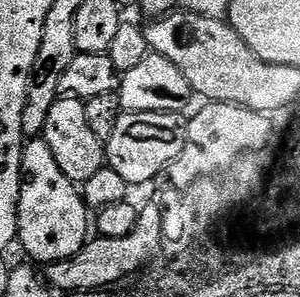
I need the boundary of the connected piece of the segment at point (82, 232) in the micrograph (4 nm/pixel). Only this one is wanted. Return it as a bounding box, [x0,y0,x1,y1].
[18,139,89,263]

